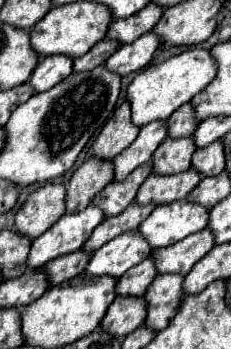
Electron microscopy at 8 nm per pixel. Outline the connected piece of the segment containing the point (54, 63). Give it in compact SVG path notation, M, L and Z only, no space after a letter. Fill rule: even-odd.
M47 56L47 58L39 60L39 64L35 66L27 84L35 92L45 92L71 74L71 64L73 64L73 60L67 56Z

